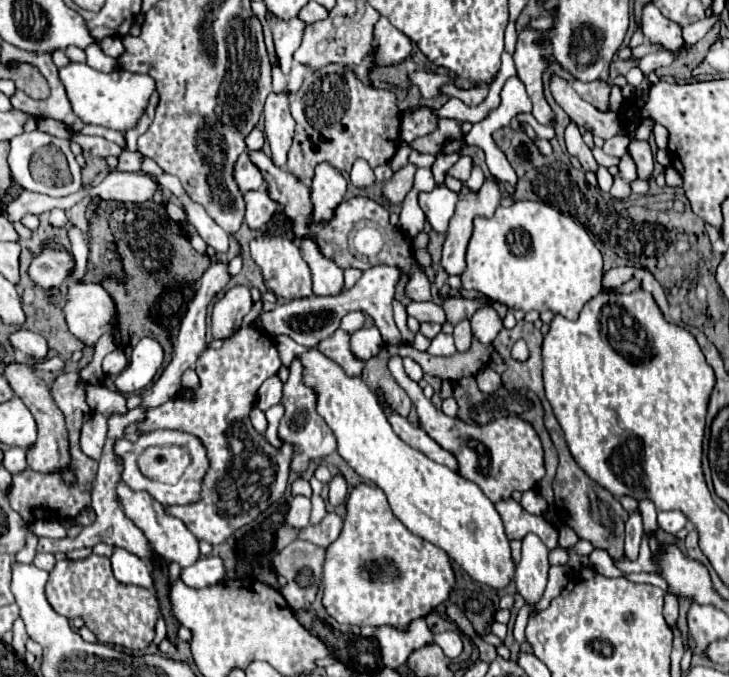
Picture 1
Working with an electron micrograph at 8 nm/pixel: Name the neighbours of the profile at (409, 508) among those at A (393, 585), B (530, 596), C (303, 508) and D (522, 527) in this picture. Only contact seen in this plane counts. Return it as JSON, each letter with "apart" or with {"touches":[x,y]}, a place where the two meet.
{"A":{"touches":[405,525]},"B":{"touches":[514,571]},"C":"apart","D":{"touches":[502,521]}}

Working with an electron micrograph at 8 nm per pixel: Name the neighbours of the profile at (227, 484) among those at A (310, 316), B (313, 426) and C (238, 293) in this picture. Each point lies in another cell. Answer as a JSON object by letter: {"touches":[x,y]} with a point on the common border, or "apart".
{"A":{"touches":[266,332]},"B":{"touches":[292,455]},"C":{"touches":[232,333]}}

